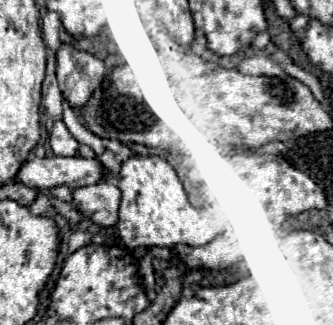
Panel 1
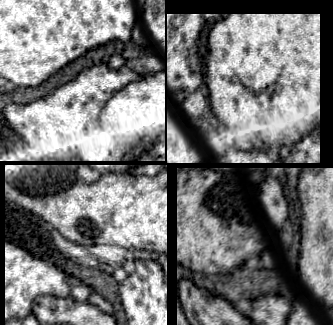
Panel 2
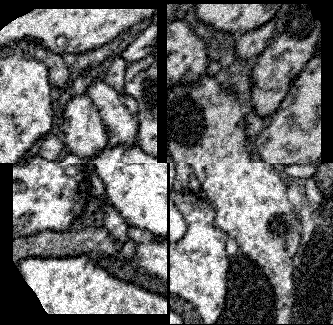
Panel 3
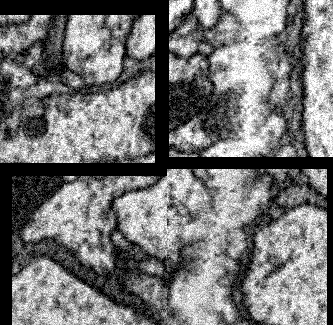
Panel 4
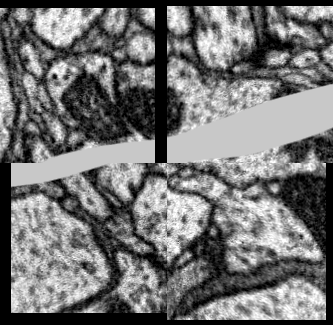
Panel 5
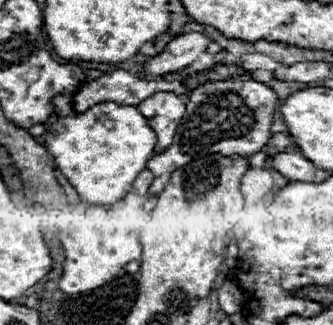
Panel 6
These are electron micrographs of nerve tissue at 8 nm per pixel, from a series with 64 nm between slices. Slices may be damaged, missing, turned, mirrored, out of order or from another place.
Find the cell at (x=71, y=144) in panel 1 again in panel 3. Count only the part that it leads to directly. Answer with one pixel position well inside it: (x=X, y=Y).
(x=142, y=46)

